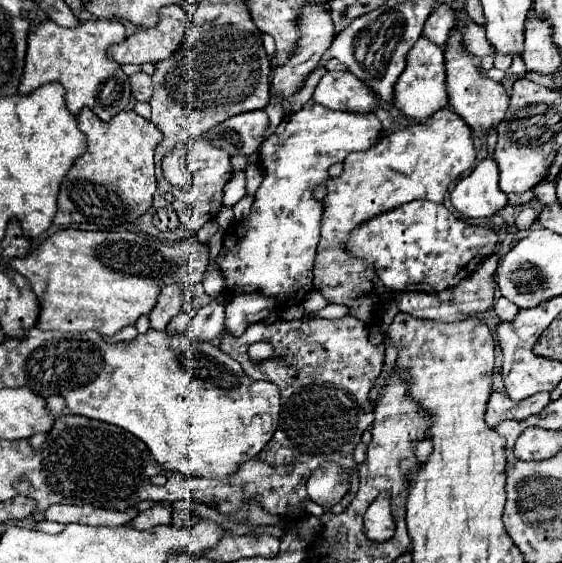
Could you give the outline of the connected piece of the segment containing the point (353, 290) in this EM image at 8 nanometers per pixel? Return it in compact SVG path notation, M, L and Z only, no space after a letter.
M448 107L436 111L424 123L414 123L406 129L398 129L380 137L378 143L368 151L348 155L348 159L344 159L344 171L340 179L328 179L322 237L314 263L316 291L320 291L330 303L342 303L352 307L352 315L356 315L364 323L370 323L374 315L374 305L388 301L390 289L386 289L376 279L376 273L372 271L372 267L368 267L368 263L354 259L350 257L350 253L346 253L344 241L350 227L360 225L372 215L384 213L414 199L442 203L448 185L464 171L468 171L474 159L476 151L472 145L472 131Z

